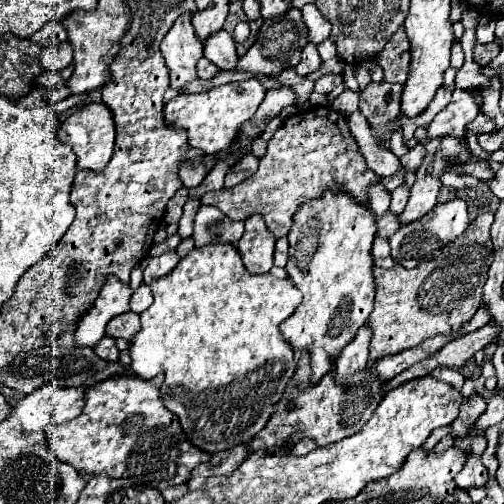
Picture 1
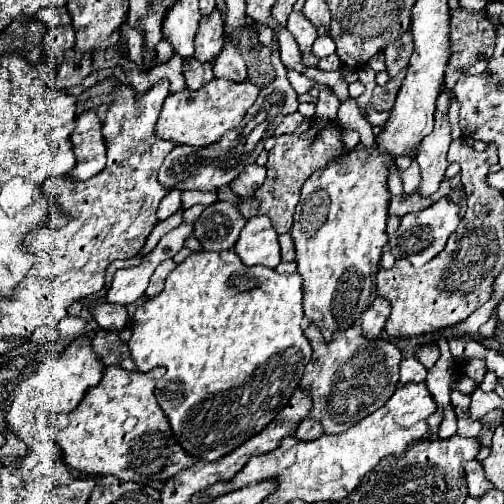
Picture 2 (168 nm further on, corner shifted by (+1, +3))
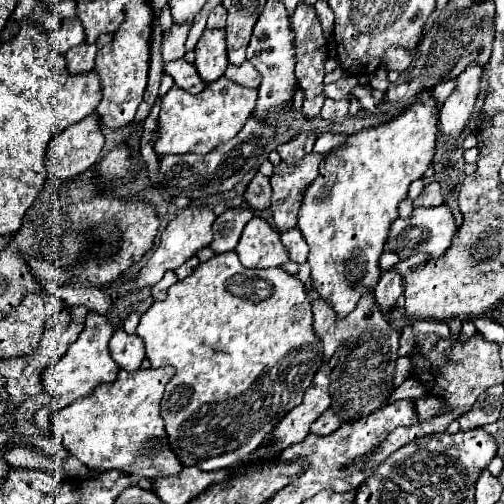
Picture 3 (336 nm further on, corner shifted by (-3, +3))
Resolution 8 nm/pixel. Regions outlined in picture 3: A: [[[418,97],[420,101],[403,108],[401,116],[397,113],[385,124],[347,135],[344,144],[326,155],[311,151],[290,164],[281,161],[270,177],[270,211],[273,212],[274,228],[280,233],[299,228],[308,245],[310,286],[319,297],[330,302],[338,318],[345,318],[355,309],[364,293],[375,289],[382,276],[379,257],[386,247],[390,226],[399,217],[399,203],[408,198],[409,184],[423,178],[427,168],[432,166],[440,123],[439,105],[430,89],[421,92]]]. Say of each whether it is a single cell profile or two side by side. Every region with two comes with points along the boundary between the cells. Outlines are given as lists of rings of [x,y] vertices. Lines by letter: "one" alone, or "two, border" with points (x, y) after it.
A: two, border (324, 155), (318, 165), (316, 176), (303, 191), (297, 212), (298, 226)

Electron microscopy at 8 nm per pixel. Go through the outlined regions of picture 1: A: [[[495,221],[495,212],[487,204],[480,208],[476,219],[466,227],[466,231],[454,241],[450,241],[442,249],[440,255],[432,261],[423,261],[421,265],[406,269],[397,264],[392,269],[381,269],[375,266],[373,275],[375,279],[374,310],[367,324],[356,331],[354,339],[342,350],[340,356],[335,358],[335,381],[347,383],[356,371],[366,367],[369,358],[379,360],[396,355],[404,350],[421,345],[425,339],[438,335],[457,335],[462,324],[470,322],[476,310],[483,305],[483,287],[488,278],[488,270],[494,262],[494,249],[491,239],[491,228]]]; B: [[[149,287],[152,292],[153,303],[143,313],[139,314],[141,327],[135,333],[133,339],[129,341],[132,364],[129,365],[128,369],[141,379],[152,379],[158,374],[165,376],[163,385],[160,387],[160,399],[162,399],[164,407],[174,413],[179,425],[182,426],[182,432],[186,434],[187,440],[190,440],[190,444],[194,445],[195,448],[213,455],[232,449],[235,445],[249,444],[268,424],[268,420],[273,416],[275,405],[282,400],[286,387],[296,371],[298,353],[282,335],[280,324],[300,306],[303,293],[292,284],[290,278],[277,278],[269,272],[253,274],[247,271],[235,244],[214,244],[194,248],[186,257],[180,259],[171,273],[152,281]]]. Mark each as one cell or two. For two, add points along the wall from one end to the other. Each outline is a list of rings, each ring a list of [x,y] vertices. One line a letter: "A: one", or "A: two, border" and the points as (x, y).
A: two, border (367, 324), (371, 331), (368, 345), (369, 357)
B: one

